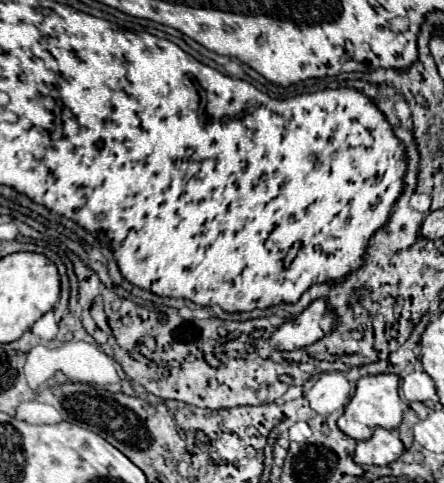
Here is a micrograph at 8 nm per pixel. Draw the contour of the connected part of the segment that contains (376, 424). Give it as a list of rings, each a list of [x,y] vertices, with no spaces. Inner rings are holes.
[[[376,374],[364,376],[356,384],[356,392],[344,408],[344,414],[338,418],[338,428],[354,440],[368,440],[376,428],[396,430],[403,418],[402,400],[398,396],[398,382],[396,374]]]

